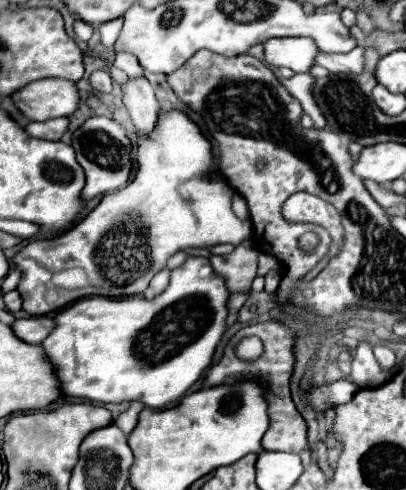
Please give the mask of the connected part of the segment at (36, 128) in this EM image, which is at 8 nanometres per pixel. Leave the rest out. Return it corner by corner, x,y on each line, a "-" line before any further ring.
54,118
54,120
44,120
44,122
30,122
24,130
32,138
60,140
66,128
68,128
68,118

